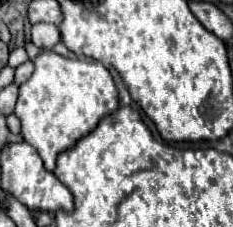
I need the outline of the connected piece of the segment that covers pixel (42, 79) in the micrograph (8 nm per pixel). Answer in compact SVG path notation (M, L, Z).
M42 51L34 59L32 77L20 85L16 115L22 121L22 137L42 157L44 167L54 171L60 153L72 149L82 137L120 107L118 89L110 71L88 59L66 59L54 51Z

